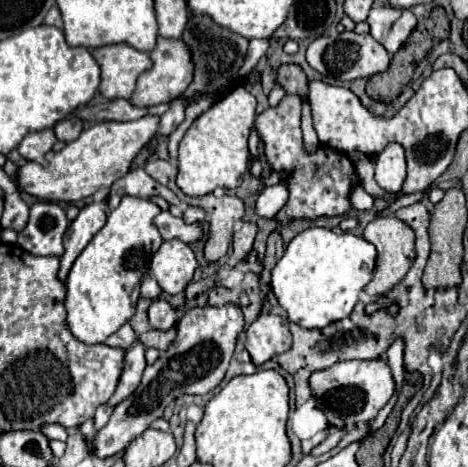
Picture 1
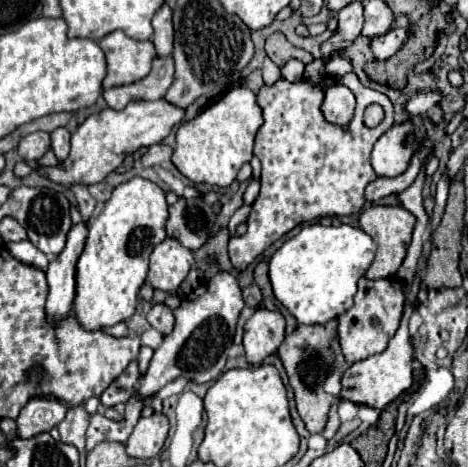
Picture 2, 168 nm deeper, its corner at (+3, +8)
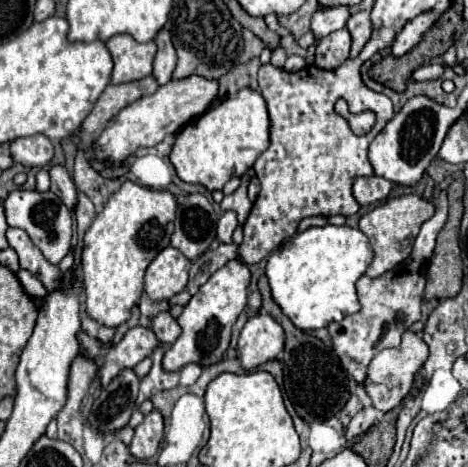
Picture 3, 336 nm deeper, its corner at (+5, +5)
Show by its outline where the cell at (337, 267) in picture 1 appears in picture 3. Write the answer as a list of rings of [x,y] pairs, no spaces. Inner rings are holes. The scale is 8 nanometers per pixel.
[[[324,225],[310,227],[278,247],[268,257],[266,275],[272,297],[298,329],[320,329],[332,321],[360,311],[356,281],[366,273],[372,261],[368,237],[354,227]]]

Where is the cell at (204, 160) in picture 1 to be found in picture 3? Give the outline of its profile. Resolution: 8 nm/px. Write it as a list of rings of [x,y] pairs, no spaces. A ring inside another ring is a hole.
[[[244,87],[238,91],[238,97],[222,101],[214,109],[208,109],[206,113],[202,113],[196,121],[188,123],[176,135],[176,143],[170,153],[170,161],[182,181],[198,183],[198,185],[204,185],[208,191],[216,191],[216,189],[222,189],[228,179],[242,177],[254,165],[256,157],[262,151],[266,151],[268,145],[270,145],[270,117],[268,117],[266,101],[258,91]]]

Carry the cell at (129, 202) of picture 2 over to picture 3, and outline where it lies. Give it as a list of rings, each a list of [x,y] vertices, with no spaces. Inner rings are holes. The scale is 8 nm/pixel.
[[[124,181],[120,191],[108,199],[84,235],[82,285],[88,317],[106,327],[118,327],[130,319],[130,311],[144,291],[146,267],[158,251],[170,245],[176,207],[170,191],[148,189],[132,181]]]

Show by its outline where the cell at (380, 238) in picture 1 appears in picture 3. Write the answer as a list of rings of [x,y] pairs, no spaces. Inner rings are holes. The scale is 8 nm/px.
[[[402,195],[402,197],[394,197],[388,199],[386,203],[374,207],[372,211],[368,211],[366,215],[362,215],[360,219],[360,231],[370,239],[370,245],[374,249],[374,259],[366,271],[368,277],[380,277],[382,273],[394,269],[398,263],[402,263],[414,245],[414,239],[418,235],[418,227],[430,219],[430,215],[434,215],[436,207],[418,195]]]

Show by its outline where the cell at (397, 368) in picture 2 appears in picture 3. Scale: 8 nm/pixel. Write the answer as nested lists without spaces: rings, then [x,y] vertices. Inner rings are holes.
[[[406,331],[402,335],[402,343],[398,347],[380,351],[372,359],[372,363],[368,367],[368,377],[364,381],[364,389],[366,389],[368,397],[372,399],[372,405],[376,409],[384,411],[384,413],[390,411],[390,409],[394,409],[394,407],[398,407],[400,401],[410,391],[412,381],[414,381],[414,375],[418,373],[418,369],[424,365],[426,359],[428,359],[428,345],[422,341],[420,335],[416,335],[412,331]]]

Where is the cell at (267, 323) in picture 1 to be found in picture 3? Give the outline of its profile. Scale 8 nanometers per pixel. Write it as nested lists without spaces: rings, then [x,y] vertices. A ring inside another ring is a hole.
[[[266,311],[250,317],[240,331],[238,339],[238,357],[246,371],[256,369],[258,365],[276,359],[284,349],[284,331]]]

